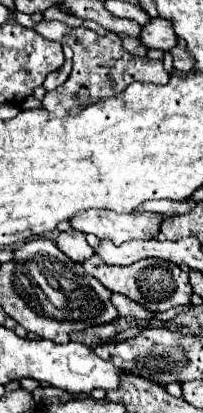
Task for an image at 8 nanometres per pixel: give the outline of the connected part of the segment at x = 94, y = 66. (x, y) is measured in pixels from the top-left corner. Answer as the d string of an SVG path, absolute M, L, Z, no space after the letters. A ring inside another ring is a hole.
M56 20L36 22L34 30L48 40L58 40L60 44L68 44L74 50L74 68L72 68L70 78L62 86L58 86L56 90L46 92L46 96L42 100L44 110L48 110L50 118L62 118L66 114L74 114L74 112L78 112L80 106L94 104L98 100L120 94L134 80L166 84L170 78L168 72L162 68L162 60L130 56L122 48L122 42L120 42L118 34L114 34L114 32L110 32L106 36L98 36L96 32L92 32L84 26L70 28L64 22L56 22Z

